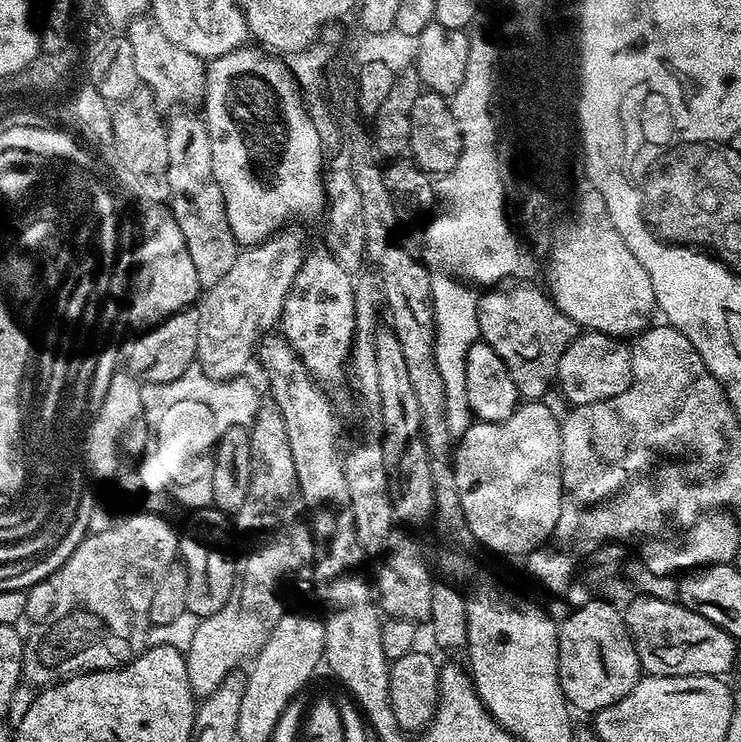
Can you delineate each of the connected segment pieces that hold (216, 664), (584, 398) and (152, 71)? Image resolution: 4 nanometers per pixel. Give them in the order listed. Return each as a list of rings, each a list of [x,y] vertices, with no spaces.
[[[271,402],[261,403],[255,420],[250,424],[250,490],[246,494],[246,502],[242,502],[242,510],[234,513],[234,528],[244,535],[244,557],[238,560],[238,579],[234,589],[234,595],[228,604],[222,610],[218,610],[218,614],[213,616],[205,616],[201,619],[198,630],[194,632],[194,642],[190,642],[190,650],[186,654],[188,661],[188,677],[190,678],[190,686],[193,693],[197,697],[203,698],[208,696],[214,690],[218,690],[218,686],[227,676],[233,675],[237,671],[236,668],[240,663],[251,661],[262,650],[262,646],[266,646],[266,642],[270,638],[270,634],[274,630],[274,626],[278,626],[278,622],[283,616],[288,615],[292,604],[299,598],[303,592],[312,592],[314,588],[314,561],[318,556],[318,545],[314,539],[314,533],[310,523],[309,513],[306,511],[306,505],[302,498],[302,490],[298,486],[298,470],[294,470],[294,453],[290,450],[290,434],[286,432],[286,422],[280,409]]]
[[[584,330],[568,344],[562,354],[558,388],[564,391],[569,405],[602,402],[622,394],[632,384],[632,350],[623,339],[608,336],[605,332]]]
[[[137,18],[131,21],[126,28],[126,37],[134,52],[134,66],[138,66],[140,83],[148,84],[152,88],[157,105],[194,106],[190,104],[199,105],[203,101],[206,71],[203,59],[166,38],[152,18]]]

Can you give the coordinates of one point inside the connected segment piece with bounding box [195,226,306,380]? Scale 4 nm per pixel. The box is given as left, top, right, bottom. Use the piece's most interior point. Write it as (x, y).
(232, 317)

